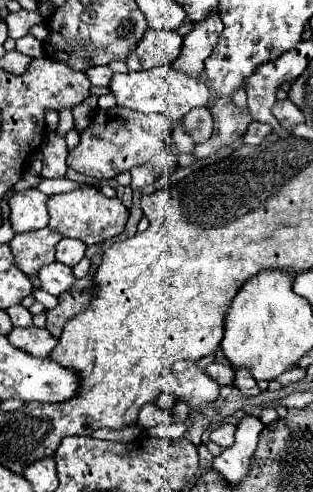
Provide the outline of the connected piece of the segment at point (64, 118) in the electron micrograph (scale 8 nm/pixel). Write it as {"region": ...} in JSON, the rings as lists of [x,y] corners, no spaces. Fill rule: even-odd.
{"region":[[[65,108],[65,112],[59,112],[59,128],[57,128],[57,132],[63,136],[65,132],[69,132],[71,128],[73,128],[73,110],[69,108]]]}

